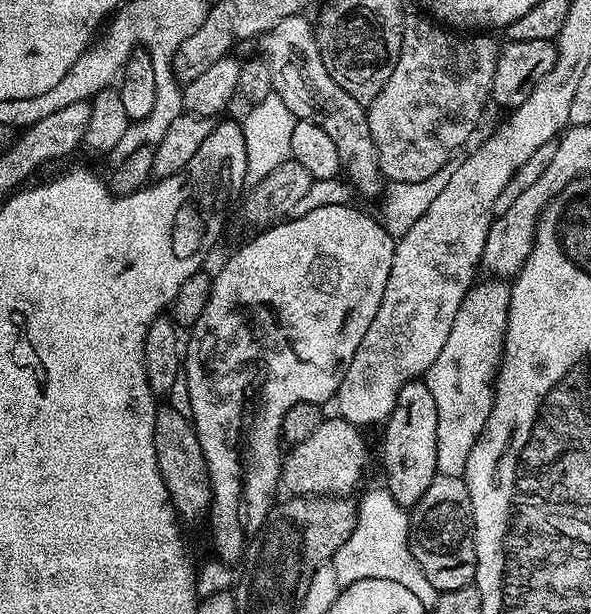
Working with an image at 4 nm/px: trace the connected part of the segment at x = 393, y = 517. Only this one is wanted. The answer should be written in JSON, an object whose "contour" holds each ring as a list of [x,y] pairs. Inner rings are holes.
{"contour":[[[384,487],[369,490],[357,506],[356,526],[347,541],[339,547],[339,551],[333,556],[331,562],[338,584],[344,587],[359,582],[361,579],[386,579],[393,583],[401,582],[401,553],[397,553],[397,541],[409,541],[408,510],[397,503],[389,489]]]}

